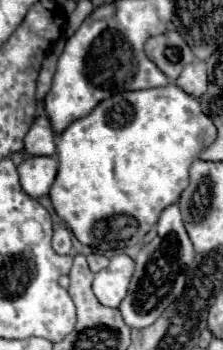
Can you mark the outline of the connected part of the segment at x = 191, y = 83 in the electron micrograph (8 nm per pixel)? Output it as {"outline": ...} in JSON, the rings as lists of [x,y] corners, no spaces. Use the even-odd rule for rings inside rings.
{"outline":[[[203,61],[189,63],[175,81],[187,95],[201,97],[207,91],[207,69]]]}

